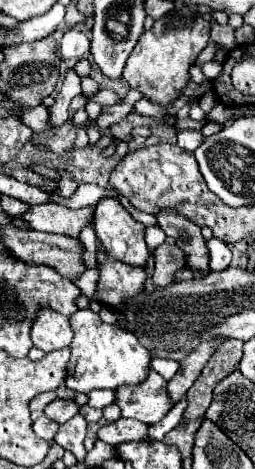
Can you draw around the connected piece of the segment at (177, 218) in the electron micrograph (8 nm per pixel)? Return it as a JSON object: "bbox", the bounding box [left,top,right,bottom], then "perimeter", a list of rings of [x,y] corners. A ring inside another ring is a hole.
{"bbox":[156,208,208,272],"perimeter":[[[162,208],[156,214],[156,220],[158,226],[166,232],[166,236],[172,236],[176,240],[176,246],[184,250],[188,266],[194,272],[208,272],[208,258],[204,258],[206,240],[200,234],[200,226],[196,226],[192,220],[188,220],[174,208]]]}

